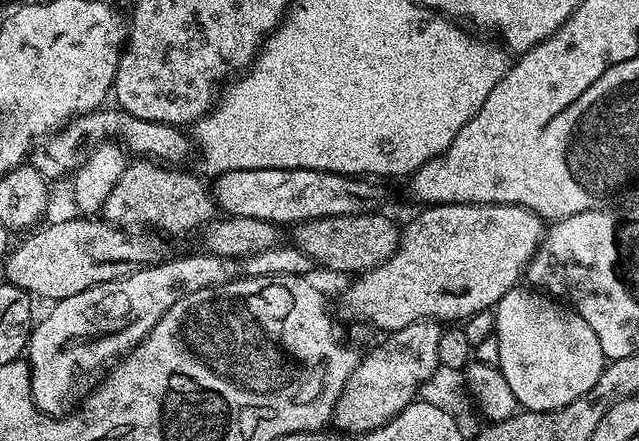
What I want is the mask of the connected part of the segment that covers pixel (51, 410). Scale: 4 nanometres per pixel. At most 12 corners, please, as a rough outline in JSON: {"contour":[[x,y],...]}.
{"contour":[[168,257],[55,300],[26,348],[32,399],[69,414],[170,305],[237,278]]}

